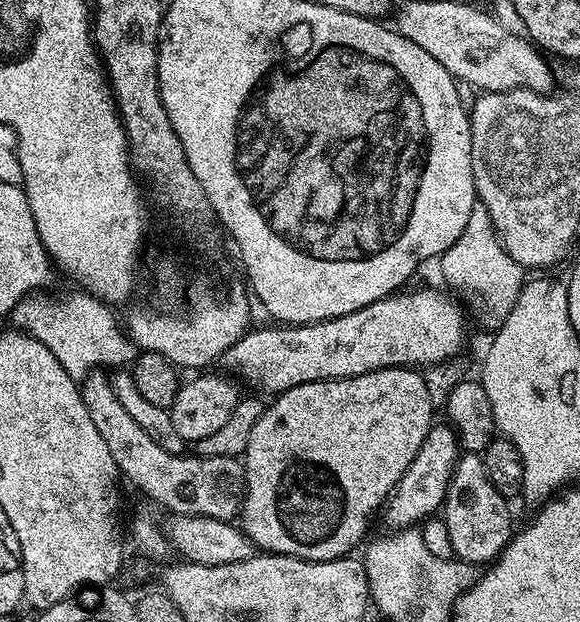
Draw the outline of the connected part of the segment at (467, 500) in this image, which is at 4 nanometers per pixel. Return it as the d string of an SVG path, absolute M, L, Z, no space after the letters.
M463 453L455 463L451 481L447 485L447 498L443 500L441 518L449 531L450 552L460 561L476 567L496 560L513 536L511 509L508 498L502 497L485 475L483 458L478 453Z

